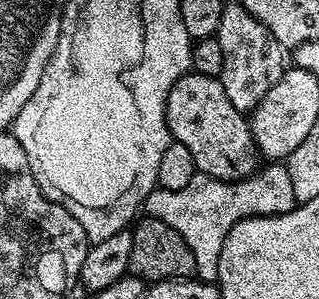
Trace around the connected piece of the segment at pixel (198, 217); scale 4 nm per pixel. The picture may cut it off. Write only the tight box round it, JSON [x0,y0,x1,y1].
[144,163,298,282]

